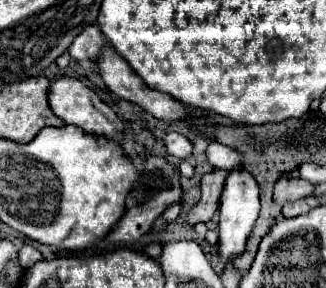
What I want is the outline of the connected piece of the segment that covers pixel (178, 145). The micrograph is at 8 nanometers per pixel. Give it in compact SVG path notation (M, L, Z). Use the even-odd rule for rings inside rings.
M168 133L164 137L164 145L166 145L168 155L176 159L188 159L192 155L192 143L180 133Z

